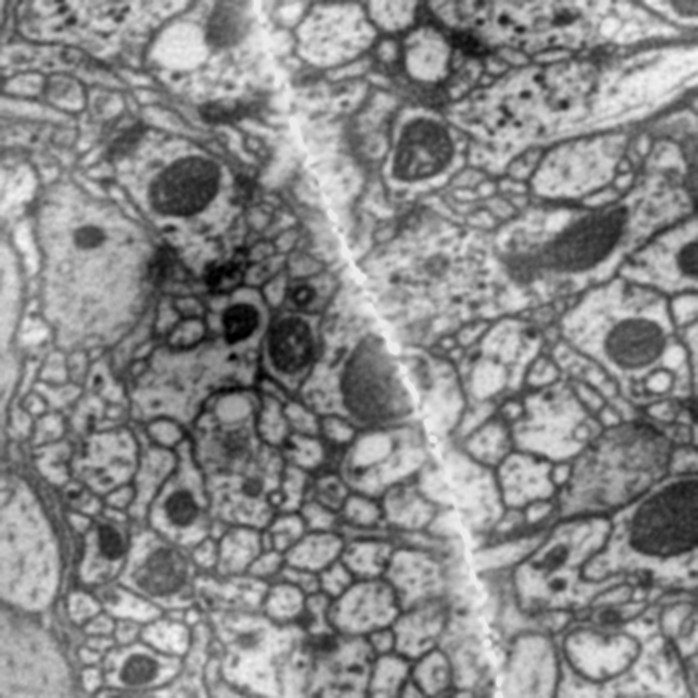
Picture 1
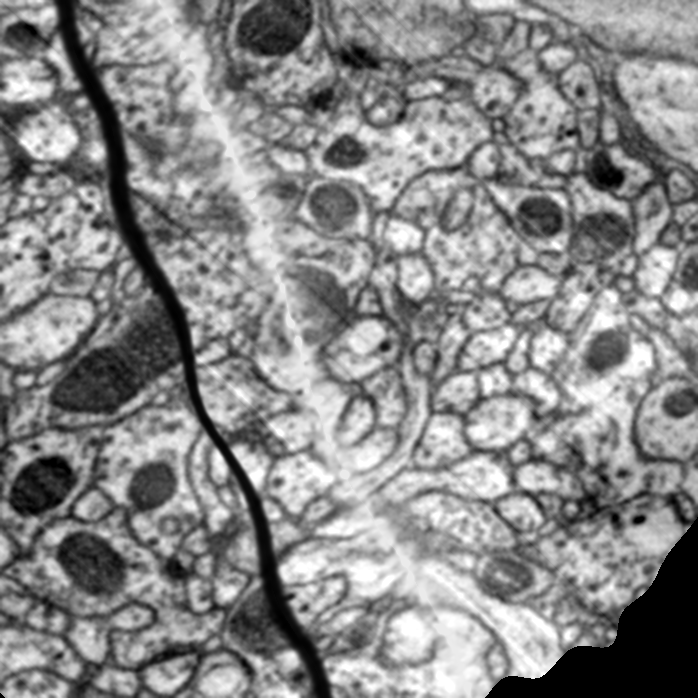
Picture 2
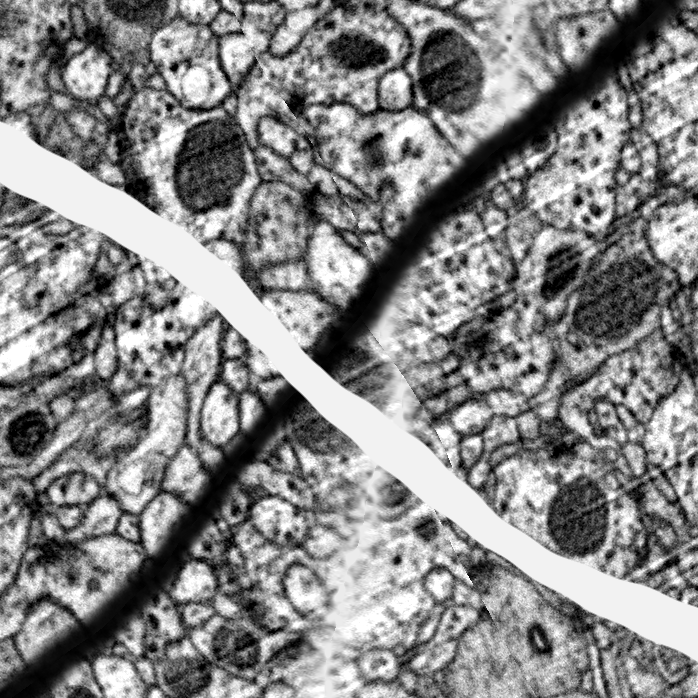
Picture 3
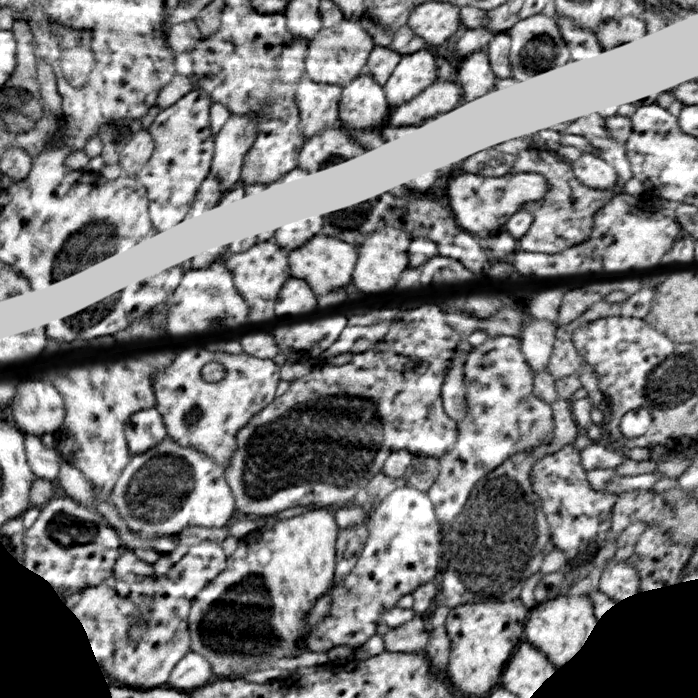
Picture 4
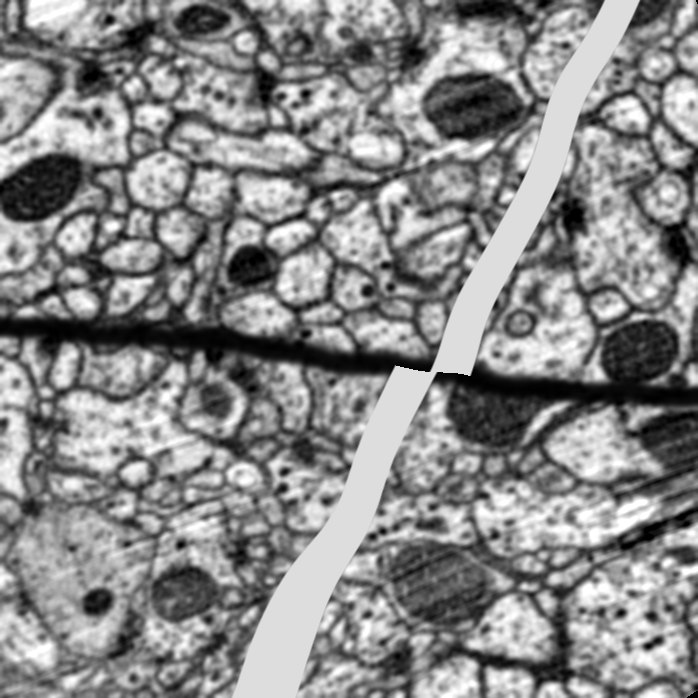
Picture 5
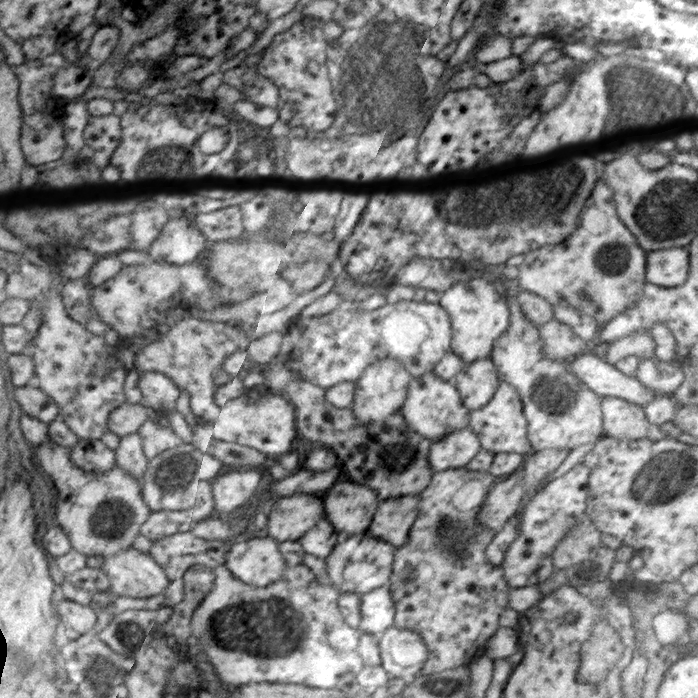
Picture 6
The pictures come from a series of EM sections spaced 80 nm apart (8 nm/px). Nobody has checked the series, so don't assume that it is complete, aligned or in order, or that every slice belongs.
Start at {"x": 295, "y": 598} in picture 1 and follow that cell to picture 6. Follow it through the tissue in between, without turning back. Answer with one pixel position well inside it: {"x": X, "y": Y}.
{"x": 259, "y": 562}

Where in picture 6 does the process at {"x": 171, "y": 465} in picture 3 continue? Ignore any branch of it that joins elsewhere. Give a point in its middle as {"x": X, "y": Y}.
{"x": 393, "y": 520}

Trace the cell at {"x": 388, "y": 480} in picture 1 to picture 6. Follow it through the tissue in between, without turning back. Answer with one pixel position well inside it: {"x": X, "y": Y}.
{"x": 382, "y": 391}

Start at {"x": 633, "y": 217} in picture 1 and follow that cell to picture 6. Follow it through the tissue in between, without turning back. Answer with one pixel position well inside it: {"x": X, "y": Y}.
{"x": 459, "y": 201}

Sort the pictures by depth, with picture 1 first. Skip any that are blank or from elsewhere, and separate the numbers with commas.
1, 2, 3, 5, 4, 6

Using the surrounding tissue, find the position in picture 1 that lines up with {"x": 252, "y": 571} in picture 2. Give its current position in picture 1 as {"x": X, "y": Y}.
{"x": 656, "y": 470}

